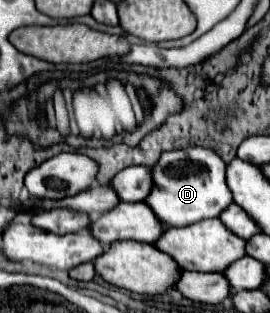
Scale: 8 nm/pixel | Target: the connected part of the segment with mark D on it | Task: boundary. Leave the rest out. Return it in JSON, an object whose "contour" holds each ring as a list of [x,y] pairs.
{"contour":[[[185,148],[165,152],[153,166],[153,188],[145,200],[157,218],[167,226],[189,226],[205,218],[217,218],[227,206],[233,204],[231,190],[225,180],[227,164],[215,150]]]}

